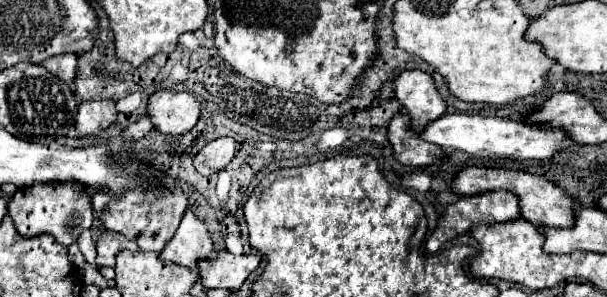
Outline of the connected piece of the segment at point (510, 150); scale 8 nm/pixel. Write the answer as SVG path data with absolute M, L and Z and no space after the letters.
M467 113L443 115L443 119L429 123L419 137L439 147L445 147L445 149L451 147L451 149L465 151L477 157L509 157L519 161L525 161L525 159L549 161L573 145L573 139L561 127L533 127L531 123L525 123L525 121L467 115Z

